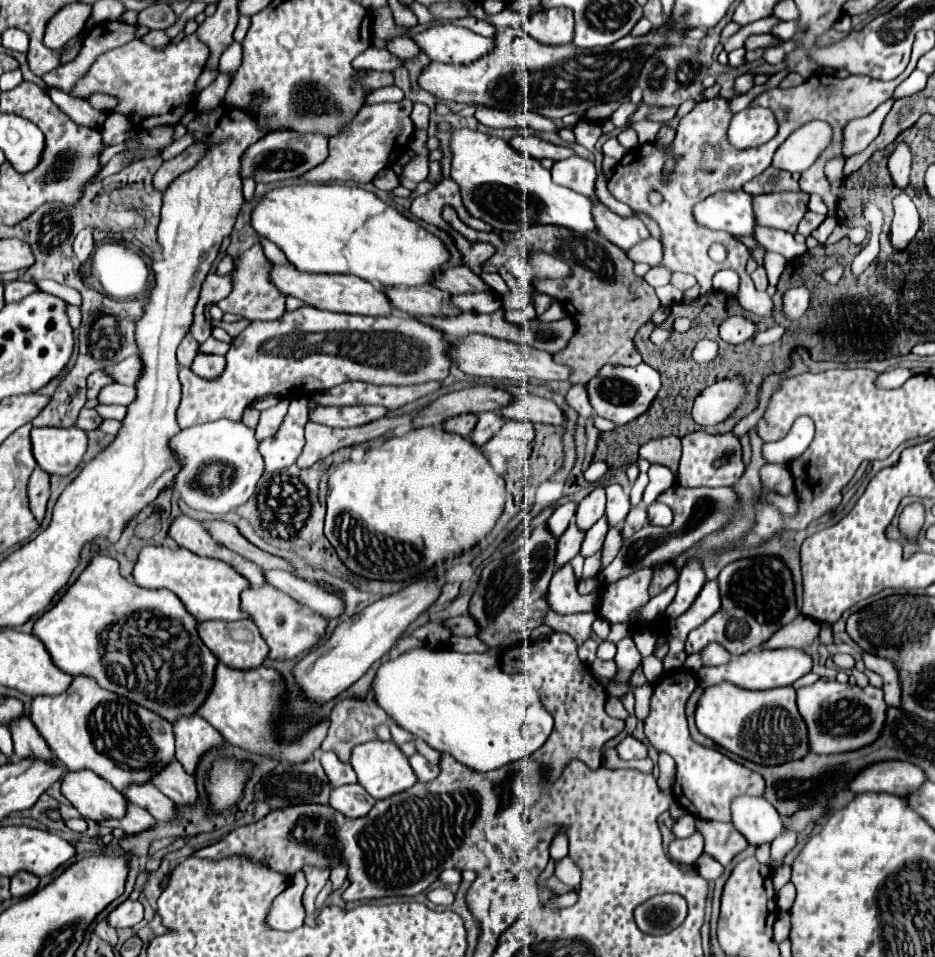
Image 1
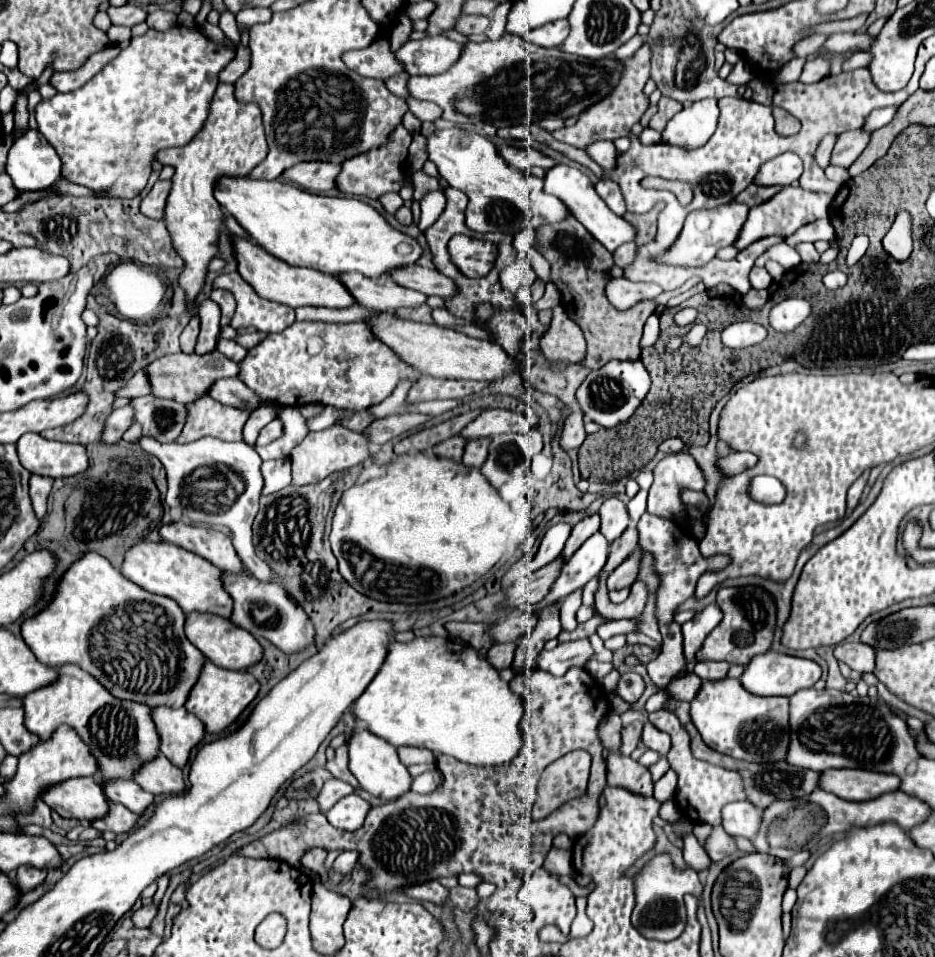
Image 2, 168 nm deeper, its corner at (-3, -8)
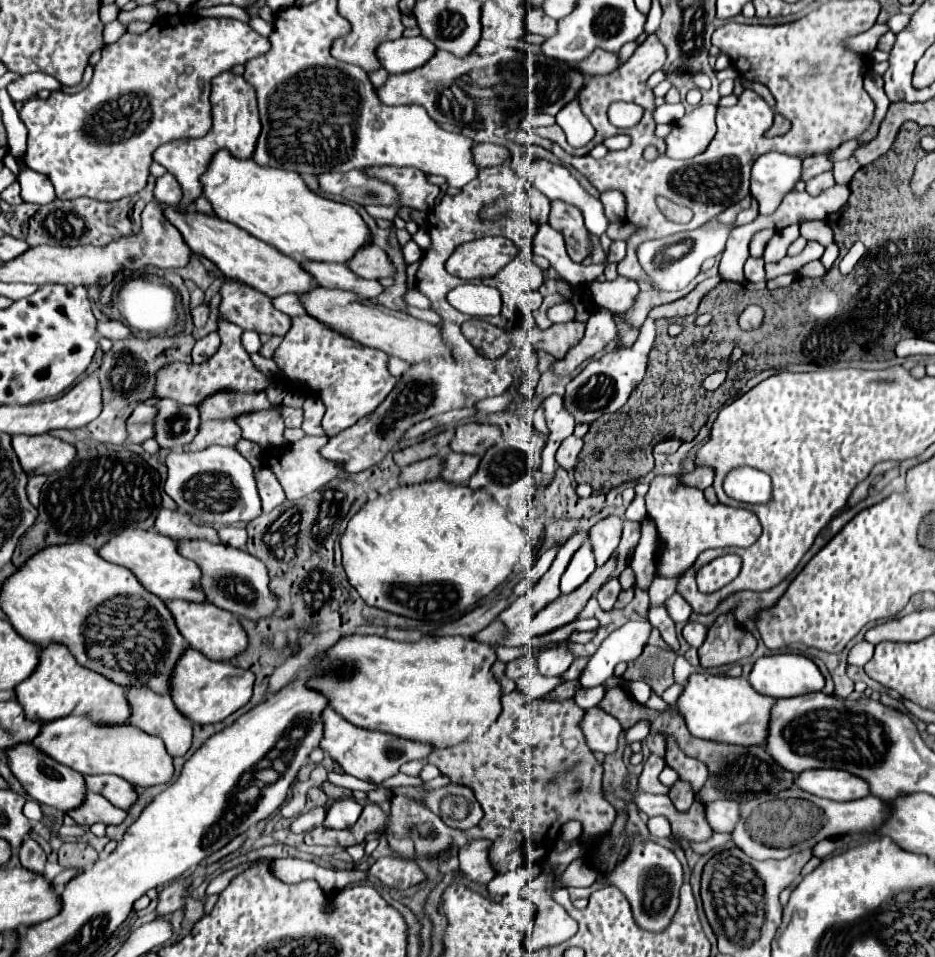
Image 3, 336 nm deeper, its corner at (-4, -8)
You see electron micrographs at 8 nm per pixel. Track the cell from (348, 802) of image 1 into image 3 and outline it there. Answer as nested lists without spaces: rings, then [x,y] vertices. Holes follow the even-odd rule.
[[[352,797],[338,799],[330,805],[328,815],[324,819],[324,827],[328,827],[328,829],[352,827],[352,823],[356,823],[356,819],[360,817],[360,811],[362,811],[362,805],[356,803]]]

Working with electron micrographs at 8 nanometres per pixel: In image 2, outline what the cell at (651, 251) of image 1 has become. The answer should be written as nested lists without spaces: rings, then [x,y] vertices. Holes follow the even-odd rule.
[[[623,243],[623,245],[619,245],[619,247],[613,251],[613,261],[615,261],[615,265],[627,267],[627,265],[633,261],[633,257],[635,257],[635,249],[637,249],[635,243]]]

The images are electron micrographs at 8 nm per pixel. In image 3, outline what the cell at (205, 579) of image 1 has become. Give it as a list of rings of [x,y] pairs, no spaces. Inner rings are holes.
[[[124,529],[116,537],[112,537],[98,555],[106,561],[112,561],[116,565],[122,565],[130,569],[136,579],[154,595],[160,599],[184,599],[194,603],[206,603],[204,589],[200,587],[200,567],[192,563],[190,559],[184,559],[180,551],[176,551],[176,541],[164,535],[158,535],[156,531],[142,531],[142,529]]]

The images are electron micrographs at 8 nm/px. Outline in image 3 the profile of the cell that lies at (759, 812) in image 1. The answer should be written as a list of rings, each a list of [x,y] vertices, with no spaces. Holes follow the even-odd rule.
[[[736,801],[708,803],[706,817],[716,833],[732,833],[736,827],[736,819],[740,819],[740,805]]]

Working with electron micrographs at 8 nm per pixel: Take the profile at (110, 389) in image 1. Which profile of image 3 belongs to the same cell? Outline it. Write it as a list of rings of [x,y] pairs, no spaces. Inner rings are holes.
[[[158,399],[156,409],[154,439],[160,447],[180,449],[194,439],[200,423],[196,407],[184,407],[182,403],[174,403],[174,399]]]

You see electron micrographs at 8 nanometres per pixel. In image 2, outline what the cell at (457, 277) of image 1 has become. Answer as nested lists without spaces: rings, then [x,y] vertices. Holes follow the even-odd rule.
[[[405,265],[391,271],[389,277],[397,285],[421,291],[425,295],[439,295],[441,299],[455,295],[455,283],[435,269],[425,269],[419,265]]]

